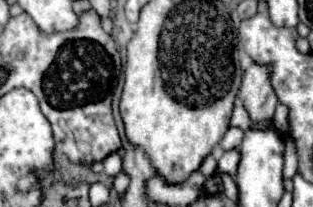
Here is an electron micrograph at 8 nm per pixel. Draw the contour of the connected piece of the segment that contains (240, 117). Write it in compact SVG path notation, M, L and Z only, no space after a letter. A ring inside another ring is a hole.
M236 99L235 101L229 126L239 127L243 129L243 131L247 131L249 128L253 126L253 123L249 119L247 111L243 107L243 104L239 99Z

